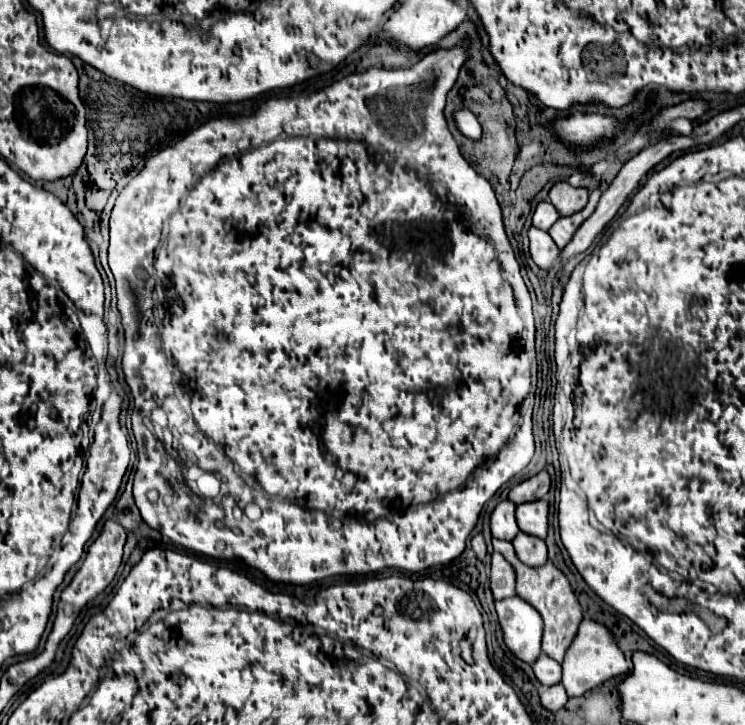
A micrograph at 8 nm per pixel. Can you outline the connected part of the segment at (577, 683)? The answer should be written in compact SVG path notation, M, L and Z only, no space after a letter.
M585 617L579 625L575 643L571 643L569 651L567 651L567 659L563 661L563 679L561 685L567 691L567 697L579 697L583 693L587 693L589 689L605 683L607 679L613 679L617 675L625 675L629 671L627 659L623 657L623 653L619 651L611 631L605 625L595 623L593 619Z

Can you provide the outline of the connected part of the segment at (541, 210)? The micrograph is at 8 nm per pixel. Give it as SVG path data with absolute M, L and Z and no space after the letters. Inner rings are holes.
M541 201L541 203L537 203L535 213L533 213L533 225L535 225L535 227L547 231L557 219L559 219L559 213L557 213L555 207L551 205L551 201Z

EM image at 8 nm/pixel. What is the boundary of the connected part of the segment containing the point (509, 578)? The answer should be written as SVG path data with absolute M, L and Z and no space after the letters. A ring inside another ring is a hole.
M493 553L491 559L491 593L495 601L515 595L515 571L497 553Z

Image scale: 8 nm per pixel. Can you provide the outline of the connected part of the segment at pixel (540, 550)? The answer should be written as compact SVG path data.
M519 533L513 539L513 547L519 561L527 567L541 567L547 563L547 545L541 539L531 539L531 535Z

